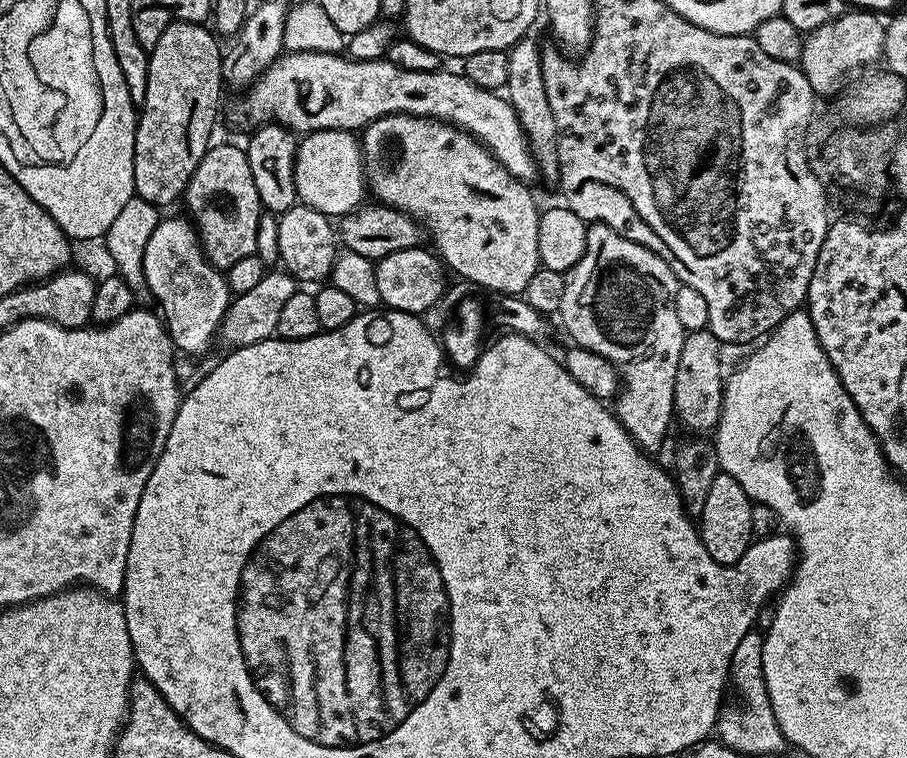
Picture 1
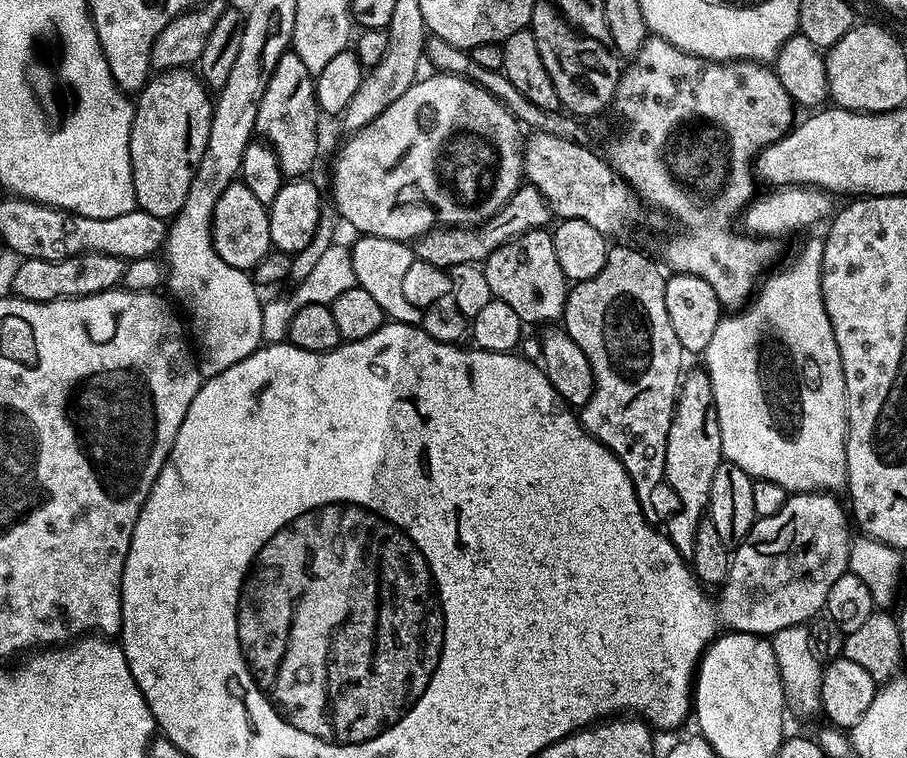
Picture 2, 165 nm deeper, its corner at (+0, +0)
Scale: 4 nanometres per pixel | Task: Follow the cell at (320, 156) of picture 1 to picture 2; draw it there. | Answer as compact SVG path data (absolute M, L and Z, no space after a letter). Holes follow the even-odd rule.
M447 74L431 75L425 80L424 77L417 79L416 83L410 86L410 90L406 90L406 94L402 94L402 98L390 102L390 106L386 106L386 110L382 114L378 114L378 118L374 118L367 126L360 128L357 132L351 133L347 137L349 140L345 142L344 149L337 154L336 161L332 164L332 200L336 203L334 205L335 211L343 223L345 220L350 227L357 228L355 230L357 233L412 242L417 236L424 235L425 232L437 227L437 225L475 226L483 224L484 221L492 217L494 212L502 208L508 197L516 193L525 179L521 152L522 135L520 136L522 125L516 116L510 114L510 110L506 110L506 106L502 106L502 102L498 102L498 98L494 98L486 90L482 90L482 86L478 86L466 78ZM392 132L396 132L396 141L393 144ZM392 148L394 151L400 152L400 157L392 156ZM392 184L396 184L396 200L392 200Z

